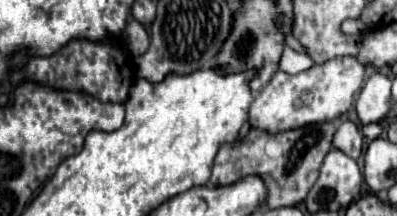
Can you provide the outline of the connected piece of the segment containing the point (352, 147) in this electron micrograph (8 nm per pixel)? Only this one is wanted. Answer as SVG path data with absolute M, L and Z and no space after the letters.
M344 120L338 124L336 132L334 132L334 140L332 146L336 150L342 150L344 154L348 154L350 158L358 158L364 146L364 136L360 132L360 128L352 122L352 120Z

